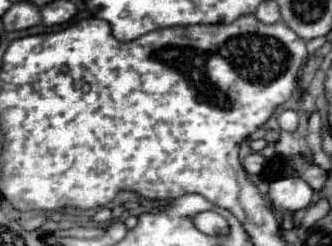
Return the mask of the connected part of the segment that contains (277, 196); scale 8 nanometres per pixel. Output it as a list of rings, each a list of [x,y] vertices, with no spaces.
[[[299,176],[281,178],[271,184],[269,188],[271,204],[281,212],[297,212],[301,208],[307,208],[313,200],[311,186],[301,180]]]

